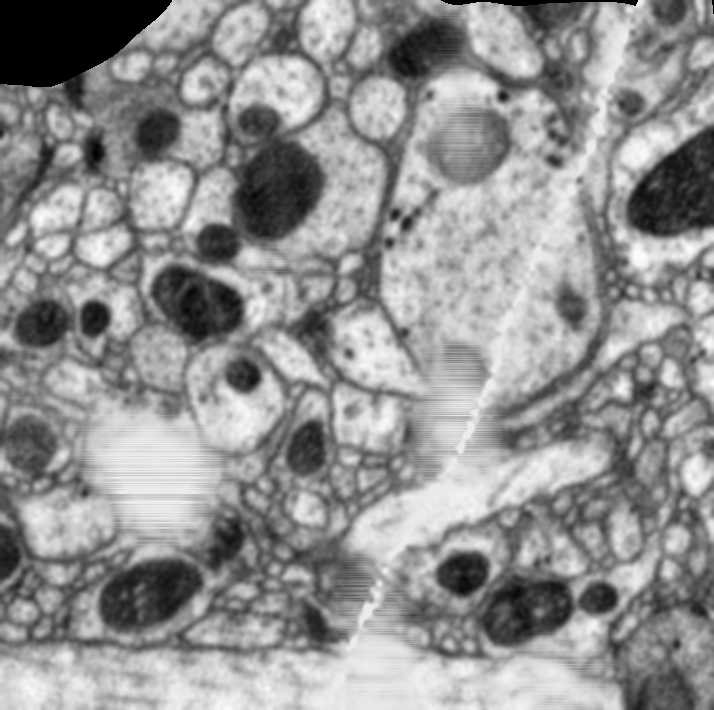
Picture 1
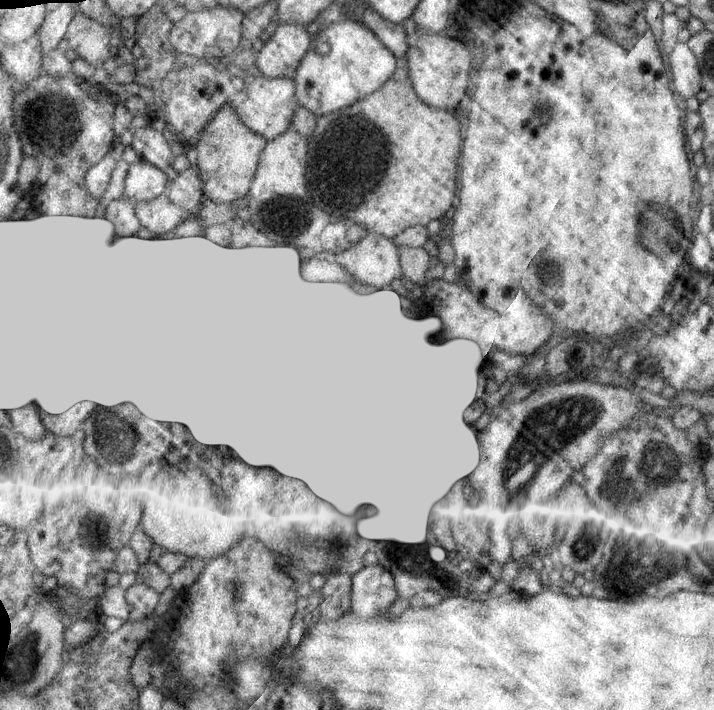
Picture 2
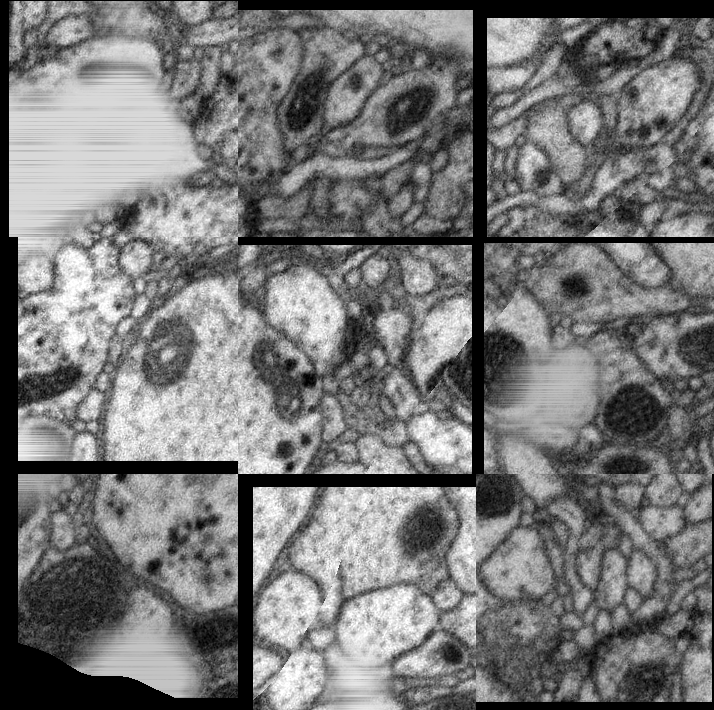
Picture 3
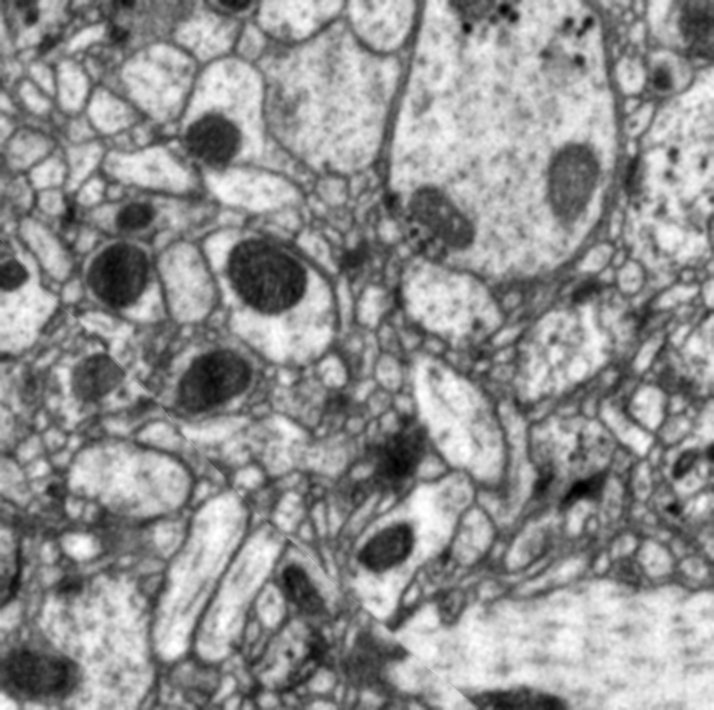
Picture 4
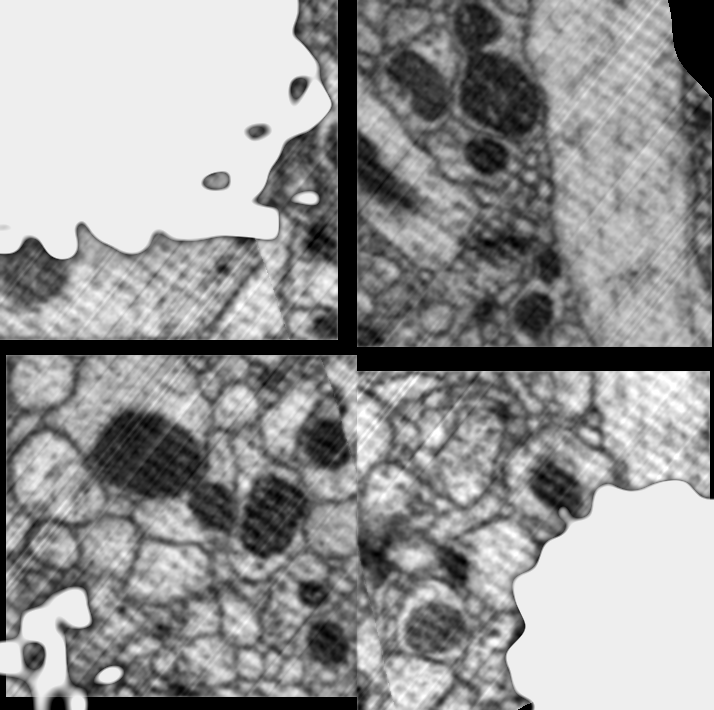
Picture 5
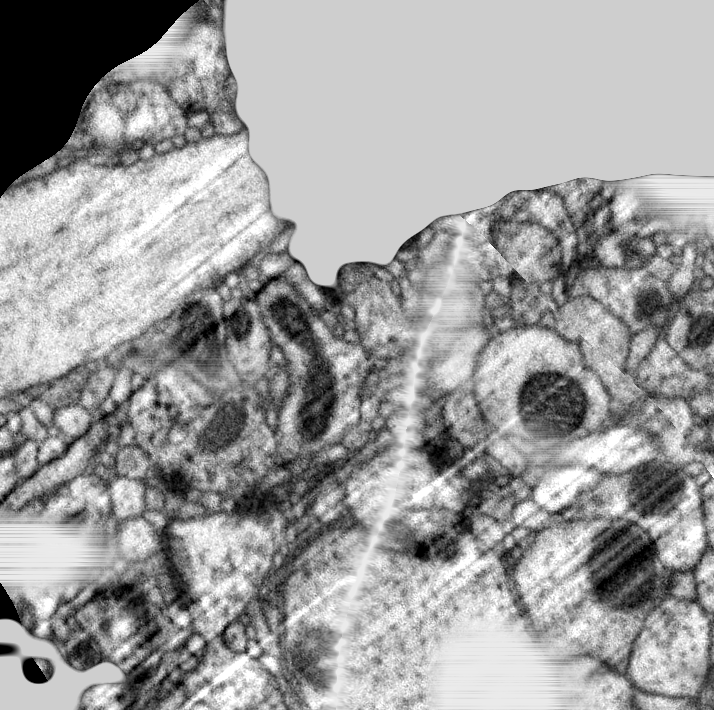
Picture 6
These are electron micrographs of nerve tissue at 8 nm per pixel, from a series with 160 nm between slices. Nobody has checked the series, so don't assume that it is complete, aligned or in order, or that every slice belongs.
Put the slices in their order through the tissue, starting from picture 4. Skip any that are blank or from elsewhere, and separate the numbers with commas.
4, 3, 6, 2, 5, 1

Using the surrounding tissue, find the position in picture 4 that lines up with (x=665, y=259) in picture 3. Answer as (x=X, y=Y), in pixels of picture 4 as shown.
(x=155, y=449)

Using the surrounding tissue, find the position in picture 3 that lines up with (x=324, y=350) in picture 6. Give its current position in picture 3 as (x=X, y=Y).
(x=389, y=169)

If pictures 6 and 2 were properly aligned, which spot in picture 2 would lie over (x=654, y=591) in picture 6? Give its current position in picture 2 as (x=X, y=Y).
(x=327, y=127)

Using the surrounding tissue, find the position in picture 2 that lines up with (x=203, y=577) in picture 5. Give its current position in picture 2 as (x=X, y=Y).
(x=222, y=194)

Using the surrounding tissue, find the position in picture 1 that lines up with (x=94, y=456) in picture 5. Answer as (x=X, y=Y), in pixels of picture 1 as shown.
(x=283, y=138)

